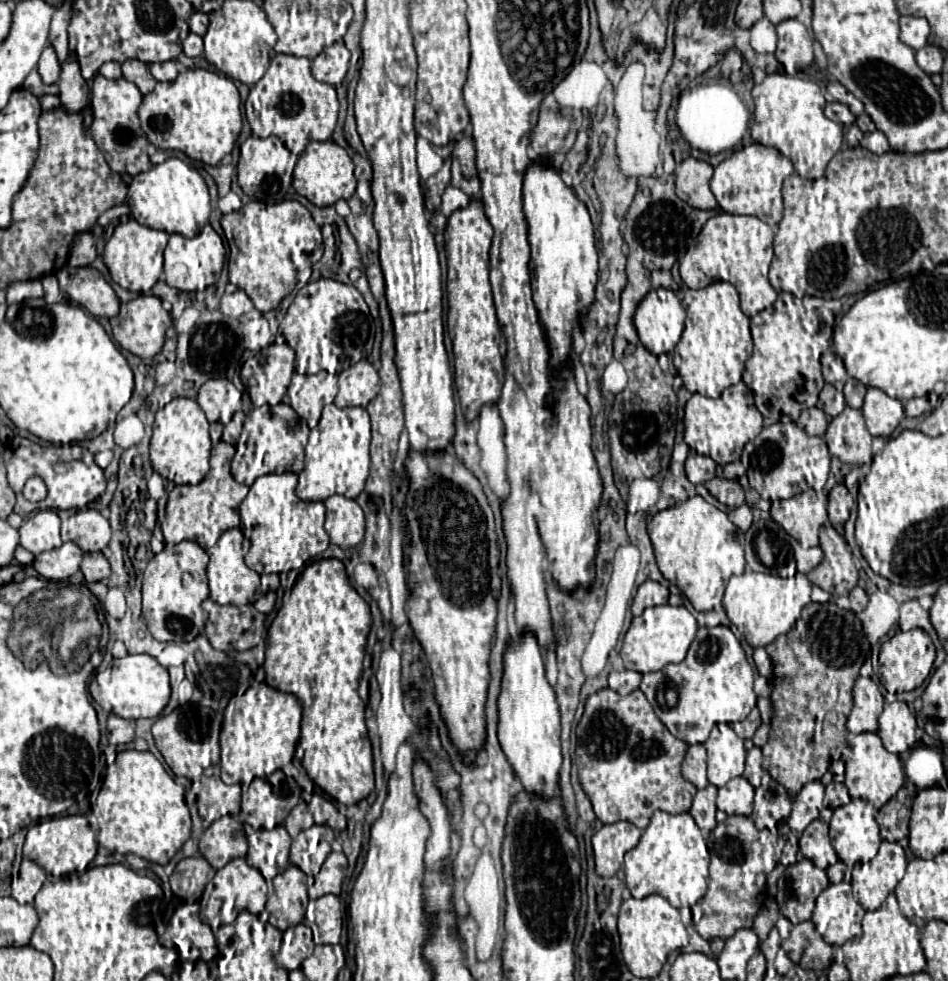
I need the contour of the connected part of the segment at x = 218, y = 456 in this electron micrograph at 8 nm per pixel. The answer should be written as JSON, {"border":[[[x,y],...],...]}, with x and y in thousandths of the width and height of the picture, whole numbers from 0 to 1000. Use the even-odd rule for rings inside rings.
{"border":[[[231,450],[223,460],[223,480],[216,484],[216,488],[208,494],[187,494],[178,503],[175,527],[170,535],[176,556],[187,556],[197,549],[210,554],[214,560],[220,560],[239,539],[252,537],[252,515],[258,509],[263,496],[246,488],[244,484],[246,464],[248,456]]]}

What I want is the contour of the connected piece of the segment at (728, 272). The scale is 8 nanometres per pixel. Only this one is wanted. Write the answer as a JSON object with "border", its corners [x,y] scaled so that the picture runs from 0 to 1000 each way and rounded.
{"border":[[[761,217],[750,221],[742,229],[735,246],[716,266],[716,278],[720,288],[729,295],[742,295],[754,286],[769,286],[782,303],[782,317],[788,323],[794,323],[801,317],[815,311],[815,307],[820,305],[820,297],[813,293],[809,284],[813,264],[815,233],[809,227],[805,227],[799,221]]]}

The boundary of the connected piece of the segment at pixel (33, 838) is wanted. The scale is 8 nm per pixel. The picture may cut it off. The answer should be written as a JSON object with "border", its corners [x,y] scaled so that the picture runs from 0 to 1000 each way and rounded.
{"border":[[[66,831],[43,837],[28,847],[26,861],[24,861],[24,872],[37,878],[41,884],[45,884],[56,894],[73,892],[79,888],[88,890],[92,882],[98,878],[102,866],[102,851],[96,845],[90,831]]]}

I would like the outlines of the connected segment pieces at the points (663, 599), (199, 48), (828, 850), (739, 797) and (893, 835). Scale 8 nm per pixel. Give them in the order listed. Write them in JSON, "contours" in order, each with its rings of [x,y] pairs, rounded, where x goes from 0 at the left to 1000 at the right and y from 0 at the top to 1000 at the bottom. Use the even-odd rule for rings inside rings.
{"contours":[[[[680,592],[674,596],[668,615],[666,615],[666,623],[668,627],[676,627],[682,619],[691,619],[691,617],[699,617],[704,615],[706,609],[706,600],[695,596],[693,592]]],[[[199,34],[199,38],[193,42],[193,54],[197,58],[212,58],[214,56],[214,40],[206,34]]],[[[860,835],[851,841],[843,855],[843,867],[847,874],[855,876],[864,886],[872,886],[883,880],[883,871],[879,867],[874,853],[874,841],[866,835]]],[[[773,792],[758,804],[756,823],[767,831],[792,831],[794,827],[794,802],[786,792]]],[[[955,802],[940,812],[925,829],[925,839],[929,843],[929,853],[934,857],[948,857],[959,851],[959,833],[961,833],[961,819],[957,812]]]]}

